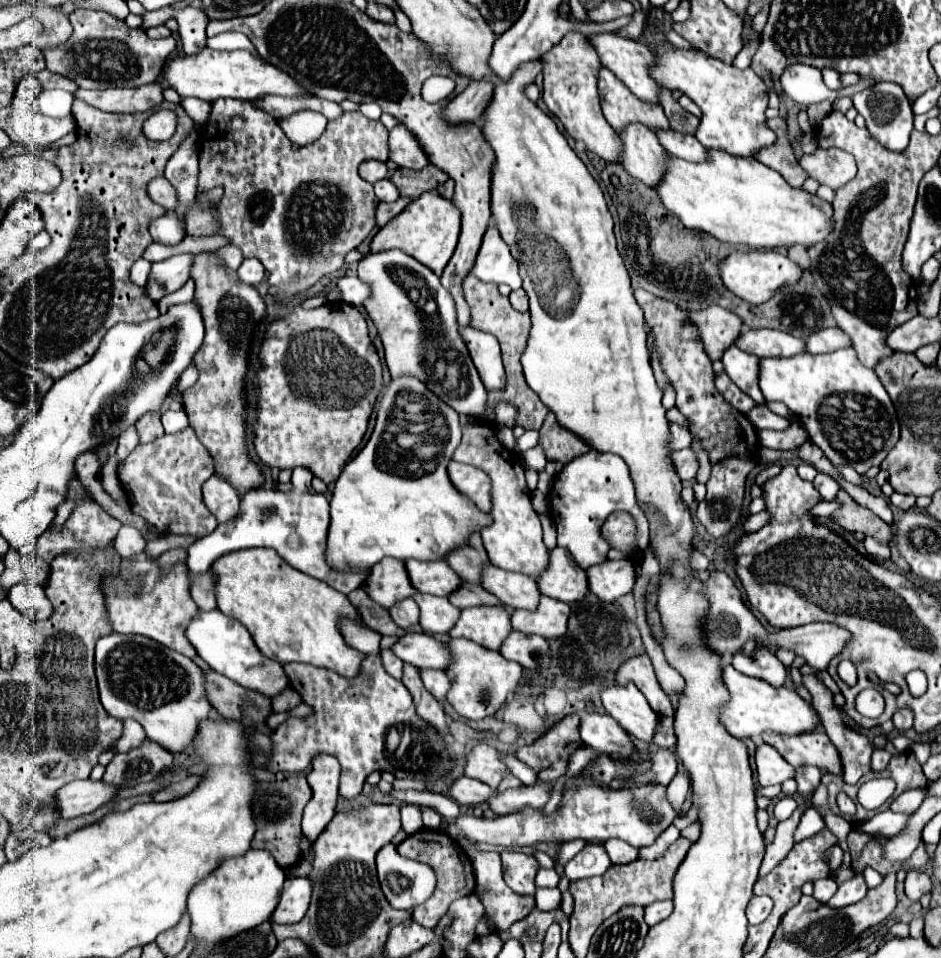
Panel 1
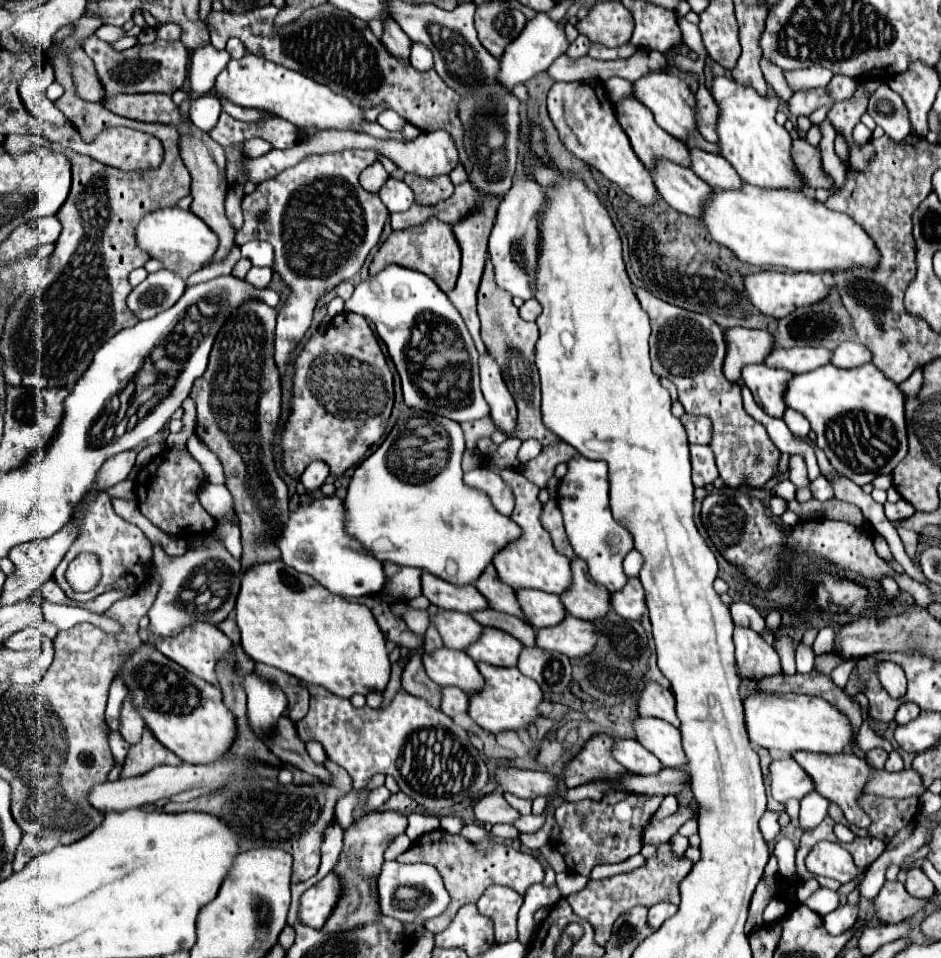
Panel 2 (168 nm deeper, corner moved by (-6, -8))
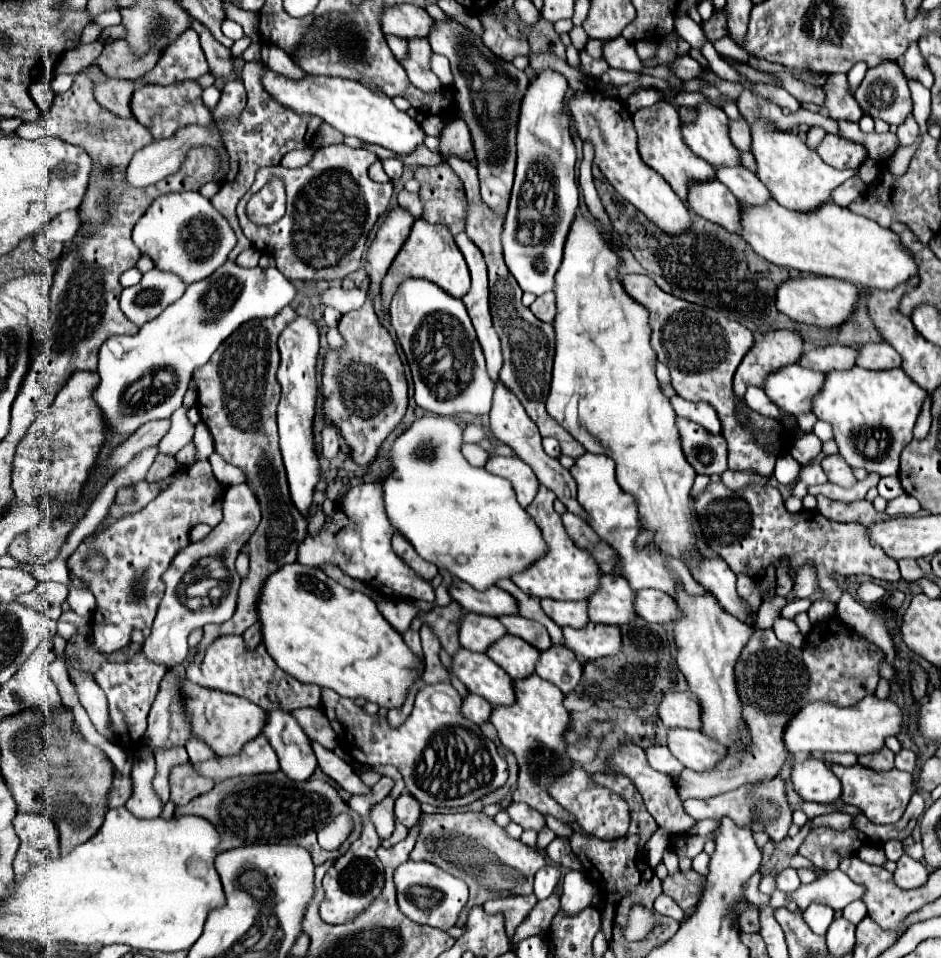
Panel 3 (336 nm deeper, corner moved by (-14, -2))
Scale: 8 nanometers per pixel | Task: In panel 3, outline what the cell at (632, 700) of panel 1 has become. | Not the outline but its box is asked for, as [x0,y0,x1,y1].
[667,730,727,772]

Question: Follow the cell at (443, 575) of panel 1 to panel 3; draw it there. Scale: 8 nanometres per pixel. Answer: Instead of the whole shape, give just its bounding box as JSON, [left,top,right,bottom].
[449,582,519,618]

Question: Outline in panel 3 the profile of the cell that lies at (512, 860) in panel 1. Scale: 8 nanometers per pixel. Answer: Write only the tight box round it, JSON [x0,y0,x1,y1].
[409,812,547,926]

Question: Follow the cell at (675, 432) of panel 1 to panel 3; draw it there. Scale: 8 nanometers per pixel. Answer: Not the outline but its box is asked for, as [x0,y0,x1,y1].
[671,394,721,434]

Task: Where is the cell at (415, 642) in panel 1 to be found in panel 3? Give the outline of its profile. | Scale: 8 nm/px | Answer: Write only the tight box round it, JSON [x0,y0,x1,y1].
[453,648,515,706]

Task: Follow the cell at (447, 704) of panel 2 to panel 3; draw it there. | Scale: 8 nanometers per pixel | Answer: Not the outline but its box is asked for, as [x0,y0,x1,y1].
[463,694,493,724]

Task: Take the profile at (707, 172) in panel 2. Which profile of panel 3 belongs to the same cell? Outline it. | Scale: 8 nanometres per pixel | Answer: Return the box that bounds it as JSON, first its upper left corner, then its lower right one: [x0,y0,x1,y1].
[715,166,771,206]

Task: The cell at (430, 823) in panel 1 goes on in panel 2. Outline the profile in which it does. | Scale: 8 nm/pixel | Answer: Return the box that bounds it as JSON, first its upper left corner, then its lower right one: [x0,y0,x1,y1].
[441,816,463,834]

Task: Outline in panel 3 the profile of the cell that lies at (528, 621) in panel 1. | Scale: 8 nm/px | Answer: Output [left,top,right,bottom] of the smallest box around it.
[563,622,621,660]

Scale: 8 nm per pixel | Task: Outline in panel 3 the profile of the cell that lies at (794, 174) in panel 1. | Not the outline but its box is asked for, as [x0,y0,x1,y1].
[817,134,867,170]

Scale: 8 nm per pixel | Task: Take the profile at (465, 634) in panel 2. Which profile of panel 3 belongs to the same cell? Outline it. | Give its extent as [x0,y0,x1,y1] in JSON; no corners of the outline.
[459,614,507,652]

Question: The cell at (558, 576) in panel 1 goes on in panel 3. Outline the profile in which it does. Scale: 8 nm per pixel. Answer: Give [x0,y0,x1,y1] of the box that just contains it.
[589,574,635,626]

